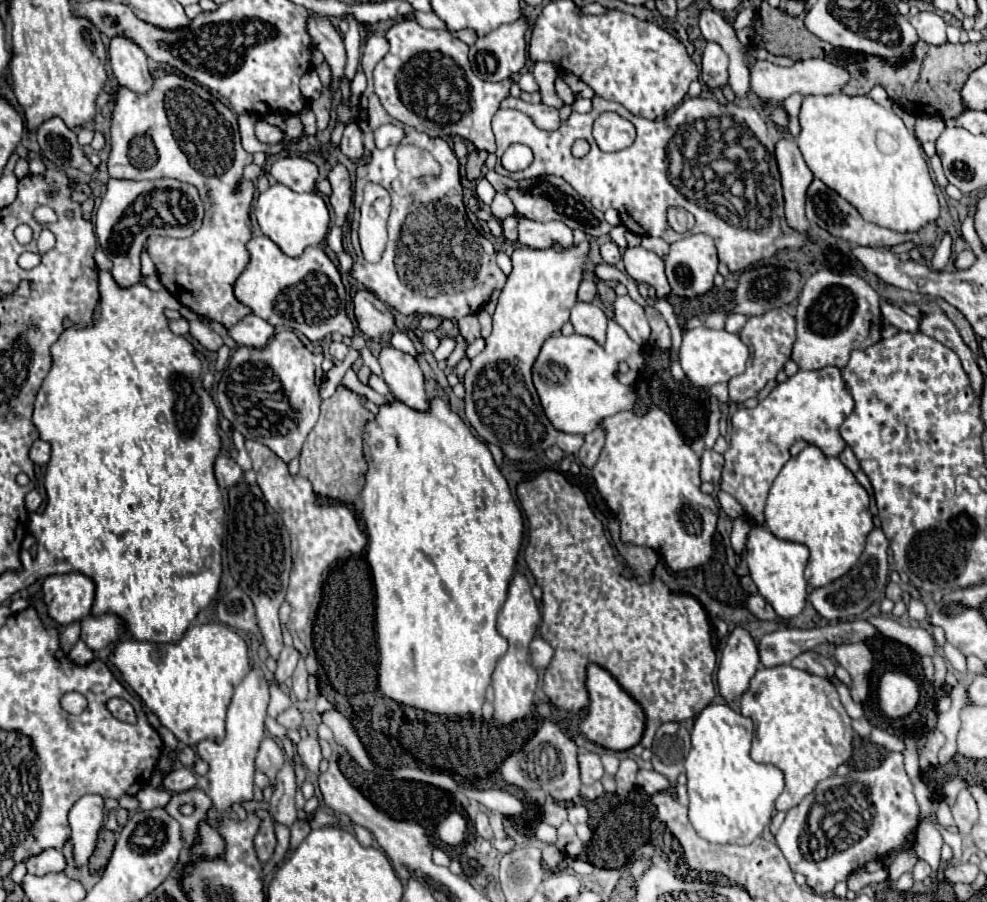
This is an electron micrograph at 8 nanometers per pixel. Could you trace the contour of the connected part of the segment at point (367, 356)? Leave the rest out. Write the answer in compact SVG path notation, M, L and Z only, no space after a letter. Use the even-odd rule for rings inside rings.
M364 347L361 350L360 356L365 366L369 367L371 371L375 374L378 374L378 376L382 376L382 370L380 368L378 360L372 355L372 353L367 347Z

